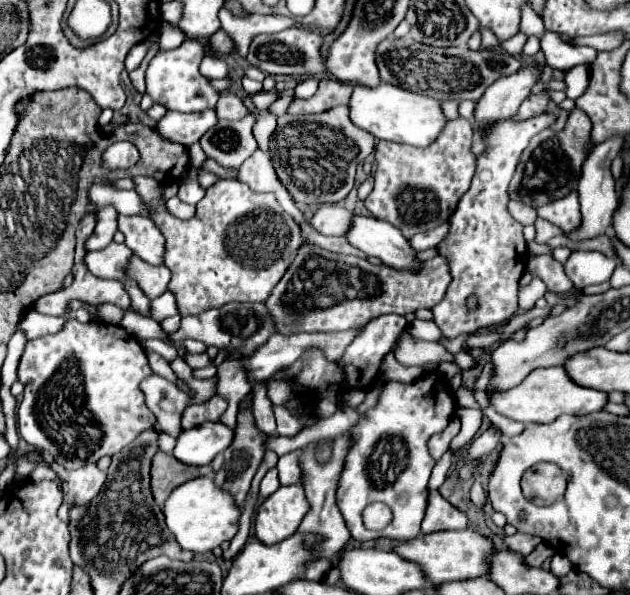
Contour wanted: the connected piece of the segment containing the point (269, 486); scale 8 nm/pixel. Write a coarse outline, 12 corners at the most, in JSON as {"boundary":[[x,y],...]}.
{"boundary":[[277,468],[265,474],[261,480],[263,498],[271,496],[281,484],[277,478]]}

